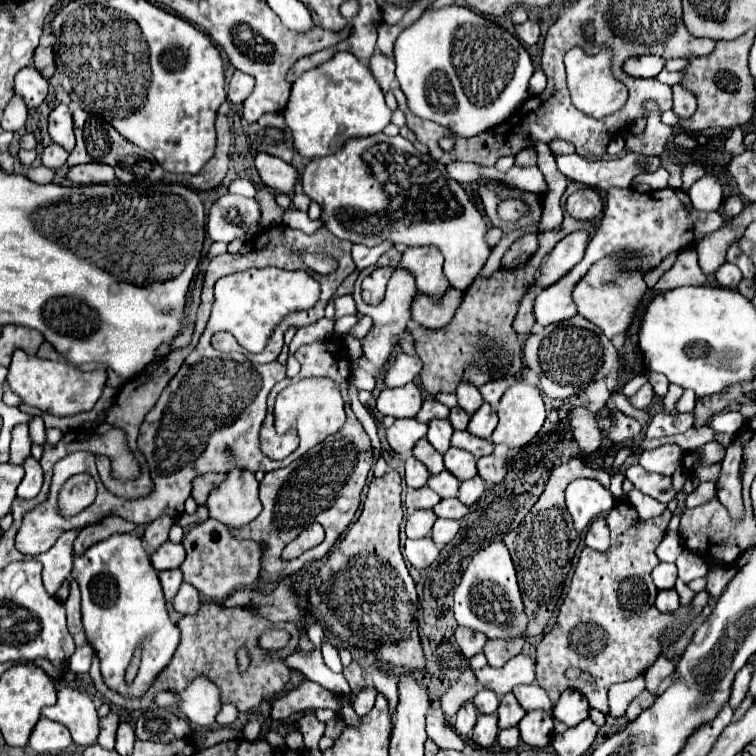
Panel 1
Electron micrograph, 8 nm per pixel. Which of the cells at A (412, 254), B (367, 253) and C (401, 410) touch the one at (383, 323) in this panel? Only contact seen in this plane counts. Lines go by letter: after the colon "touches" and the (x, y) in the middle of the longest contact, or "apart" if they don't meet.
A: touches (409, 271)
B: touches (381, 254)
C: apart

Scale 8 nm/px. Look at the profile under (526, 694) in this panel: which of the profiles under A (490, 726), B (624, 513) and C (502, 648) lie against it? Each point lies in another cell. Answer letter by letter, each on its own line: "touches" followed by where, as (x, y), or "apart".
A: apart
B: touches (543, 688)
C: apart

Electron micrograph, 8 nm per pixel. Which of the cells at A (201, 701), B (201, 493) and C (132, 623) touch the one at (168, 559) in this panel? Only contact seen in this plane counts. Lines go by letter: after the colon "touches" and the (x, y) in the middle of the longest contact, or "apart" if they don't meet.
A: apart
B: apart
C: touches (151, 563)

